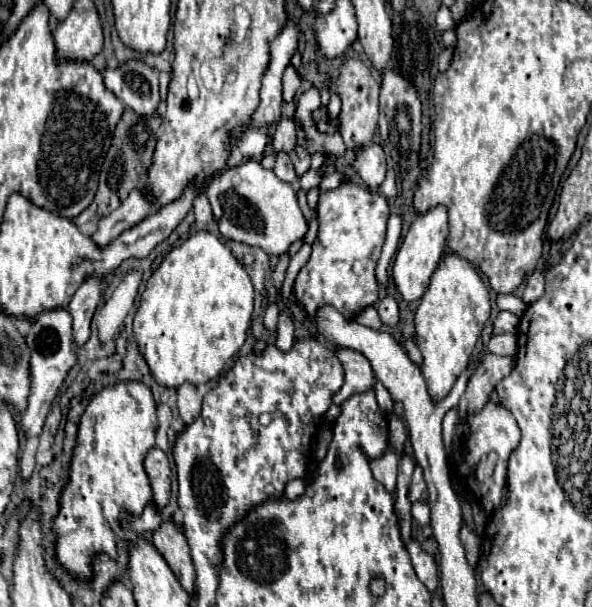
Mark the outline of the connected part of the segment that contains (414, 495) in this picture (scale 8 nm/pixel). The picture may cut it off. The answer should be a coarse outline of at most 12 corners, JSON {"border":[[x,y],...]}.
{"border":[[417,466],[409,486],[411,504],[423,500],[427,492],[423,472]]}

